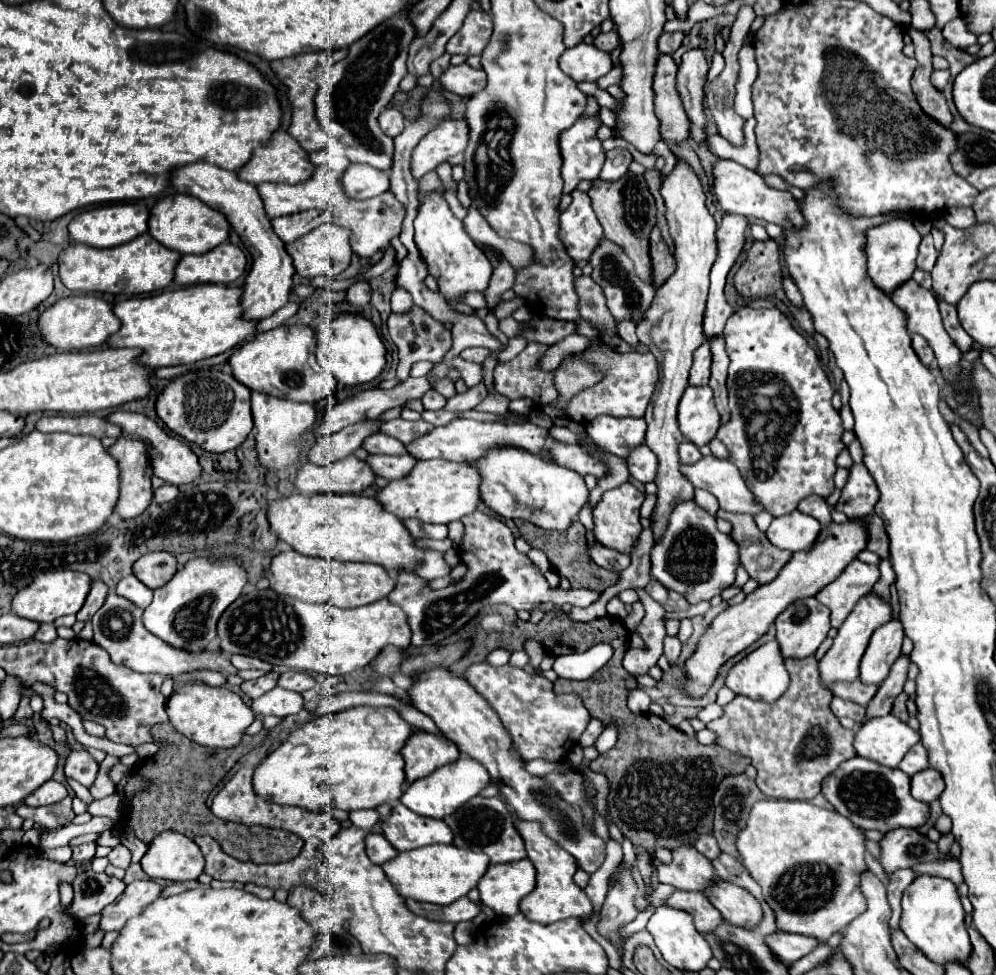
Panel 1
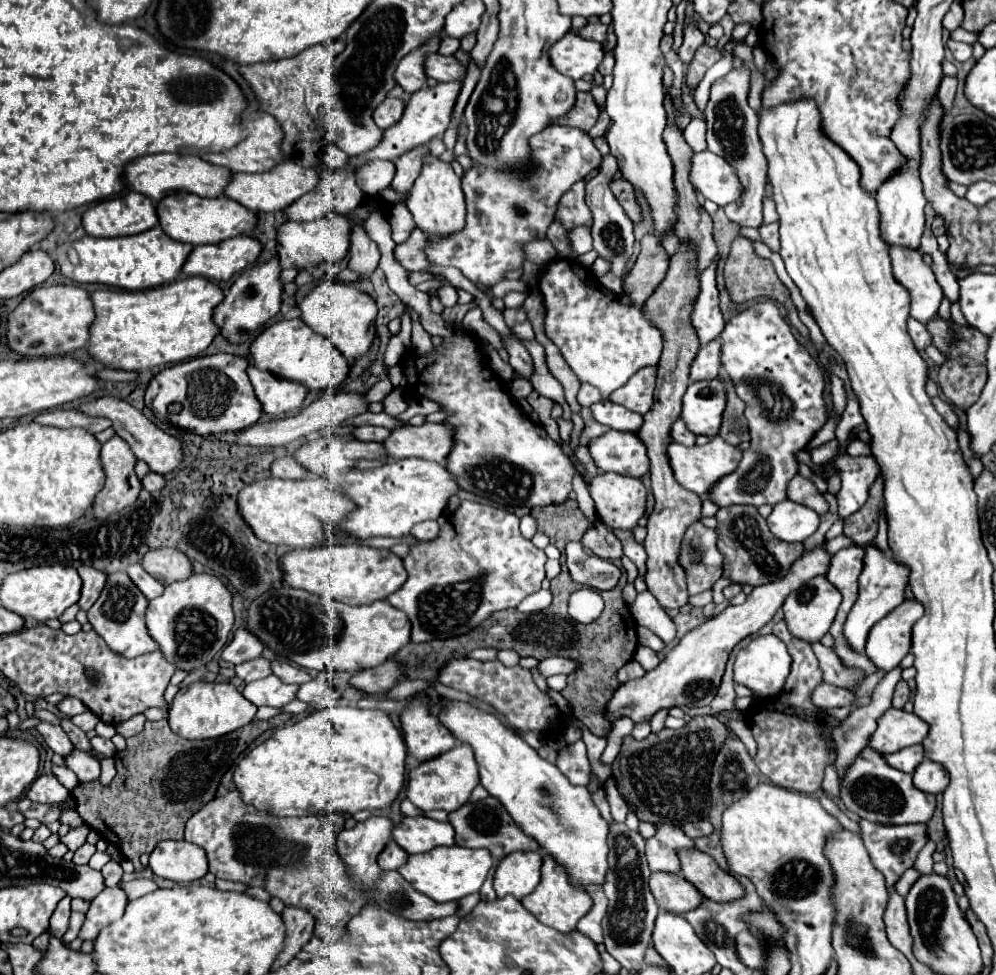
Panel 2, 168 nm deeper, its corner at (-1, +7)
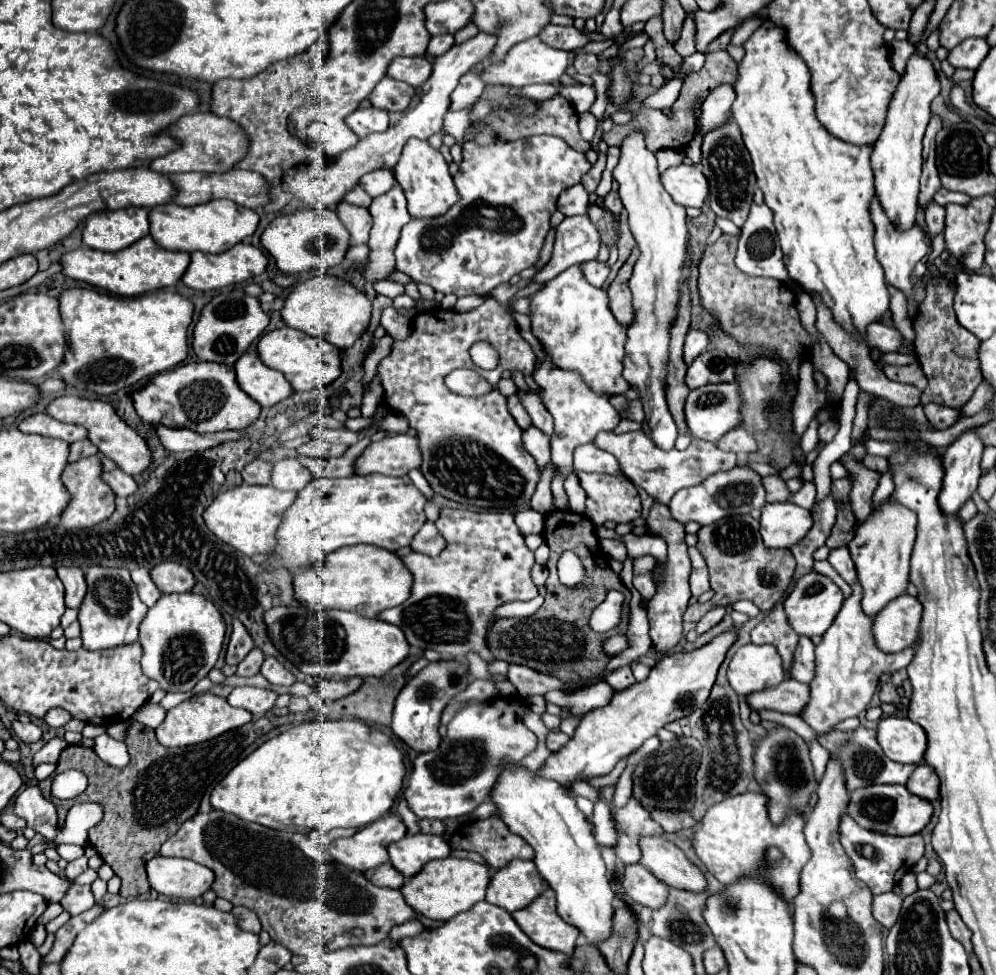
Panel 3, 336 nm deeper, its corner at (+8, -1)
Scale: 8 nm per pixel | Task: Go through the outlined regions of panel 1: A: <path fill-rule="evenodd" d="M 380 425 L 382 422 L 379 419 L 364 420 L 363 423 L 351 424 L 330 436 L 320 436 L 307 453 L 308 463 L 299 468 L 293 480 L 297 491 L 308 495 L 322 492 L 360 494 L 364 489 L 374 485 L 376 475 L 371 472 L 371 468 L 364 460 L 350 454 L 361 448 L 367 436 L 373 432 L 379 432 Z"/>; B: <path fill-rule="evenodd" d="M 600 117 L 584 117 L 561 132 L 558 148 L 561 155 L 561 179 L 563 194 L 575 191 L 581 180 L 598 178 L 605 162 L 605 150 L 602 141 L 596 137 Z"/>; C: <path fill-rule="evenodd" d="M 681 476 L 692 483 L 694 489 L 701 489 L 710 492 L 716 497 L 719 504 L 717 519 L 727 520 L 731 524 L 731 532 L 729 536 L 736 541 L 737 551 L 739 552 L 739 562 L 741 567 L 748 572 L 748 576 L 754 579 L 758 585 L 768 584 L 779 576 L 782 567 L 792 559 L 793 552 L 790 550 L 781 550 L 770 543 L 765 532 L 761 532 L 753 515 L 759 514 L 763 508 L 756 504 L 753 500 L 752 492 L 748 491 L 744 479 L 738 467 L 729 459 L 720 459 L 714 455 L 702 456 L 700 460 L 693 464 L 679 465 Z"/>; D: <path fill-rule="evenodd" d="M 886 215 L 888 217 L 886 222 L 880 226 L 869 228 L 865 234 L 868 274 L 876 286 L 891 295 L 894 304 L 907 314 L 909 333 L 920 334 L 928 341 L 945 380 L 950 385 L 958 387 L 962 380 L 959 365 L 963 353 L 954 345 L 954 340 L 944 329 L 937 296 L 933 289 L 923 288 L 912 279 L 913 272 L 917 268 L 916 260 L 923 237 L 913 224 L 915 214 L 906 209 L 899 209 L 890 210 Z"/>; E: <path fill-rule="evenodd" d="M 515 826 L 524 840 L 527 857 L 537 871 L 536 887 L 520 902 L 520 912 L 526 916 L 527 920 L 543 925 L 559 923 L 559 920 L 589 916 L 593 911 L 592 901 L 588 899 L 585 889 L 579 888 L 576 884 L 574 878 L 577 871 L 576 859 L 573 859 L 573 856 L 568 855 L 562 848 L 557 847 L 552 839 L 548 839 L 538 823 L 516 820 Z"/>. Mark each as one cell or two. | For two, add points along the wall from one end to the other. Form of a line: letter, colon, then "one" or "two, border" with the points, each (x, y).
A: two, border (349, 456), (341, 457), (328, 466), (308, 463)
B: one
C: two, border (719, 509), (746, 512), (752, 515)
D: two, border (911, 278), (906, 279), (890, 294)
E: one

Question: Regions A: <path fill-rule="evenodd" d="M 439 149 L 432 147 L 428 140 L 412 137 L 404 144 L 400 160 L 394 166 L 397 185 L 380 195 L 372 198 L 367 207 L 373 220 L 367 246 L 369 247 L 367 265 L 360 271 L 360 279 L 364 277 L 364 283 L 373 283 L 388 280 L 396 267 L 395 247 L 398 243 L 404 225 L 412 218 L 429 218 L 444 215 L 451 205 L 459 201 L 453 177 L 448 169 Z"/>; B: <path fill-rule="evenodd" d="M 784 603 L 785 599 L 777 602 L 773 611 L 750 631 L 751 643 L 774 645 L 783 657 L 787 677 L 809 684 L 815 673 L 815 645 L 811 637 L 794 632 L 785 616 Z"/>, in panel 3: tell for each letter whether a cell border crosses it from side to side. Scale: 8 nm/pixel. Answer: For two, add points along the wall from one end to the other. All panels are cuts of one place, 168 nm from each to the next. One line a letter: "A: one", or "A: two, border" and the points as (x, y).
A: two, border (397, 184), (405, 196), (407, 211), (413, 217)
B: two, border (801, 636), (793, 649), (791, 663), (786, 673)

